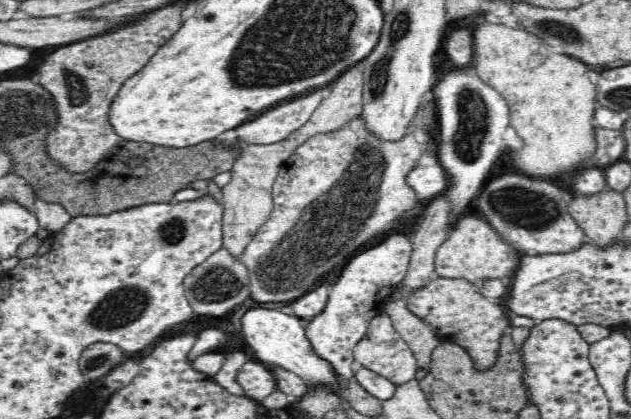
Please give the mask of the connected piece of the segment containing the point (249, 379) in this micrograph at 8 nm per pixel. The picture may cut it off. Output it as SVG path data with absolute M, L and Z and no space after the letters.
M261 361L245 363L238 371L237 381L245 389L246 395L259 402L277 390L275 374L270 366Z

